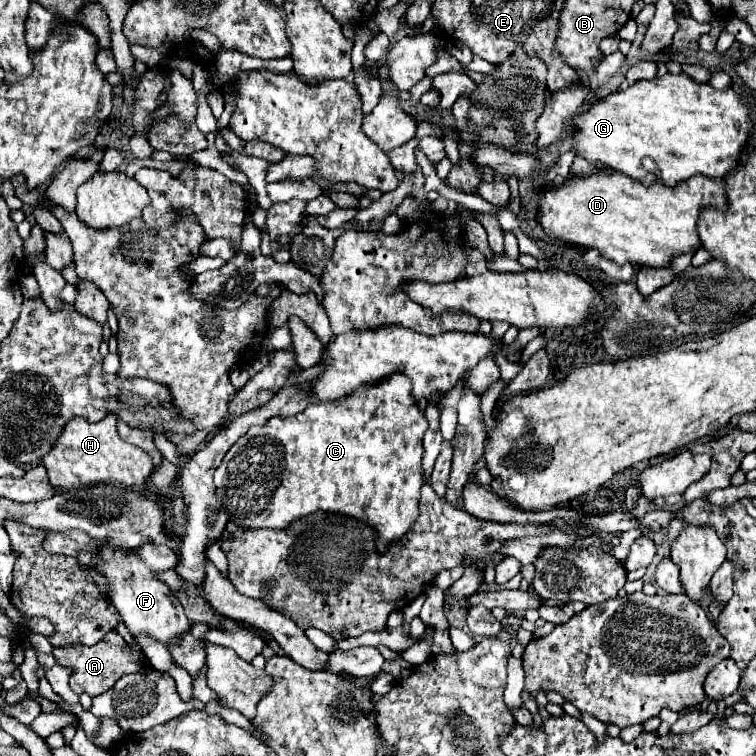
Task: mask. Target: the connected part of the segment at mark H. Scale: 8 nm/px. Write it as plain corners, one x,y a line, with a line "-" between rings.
107,414
101,422
87,422
85,418
73,418
61,438
55,442
53,450
43,458
43,464
49,474
49,482
61,490
71,488
87,488
97,484
121,484
129,488
145,490
151,472
153,462
151,458
139,448
129,442
123,442
117,434
117,416

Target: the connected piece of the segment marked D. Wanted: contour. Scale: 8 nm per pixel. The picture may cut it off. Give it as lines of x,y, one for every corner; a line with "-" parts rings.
603,172
587,178
569,178
567,182
555,184
547,188
539,202
539,222
549,232
551,238
561,238
565,242
595,248
605,258
611,258
617,264
637,264
637,266
653,266
663,268
671,266
671,258
687,252
695,252
701,242
697,234
697,218
703,208
727,208
727,194
719,180
707,178
703,174
691,176
689,180
679,182
677,186
663,186
663,182
653,182
651,186
643,186
633,178
627,178
619,172

